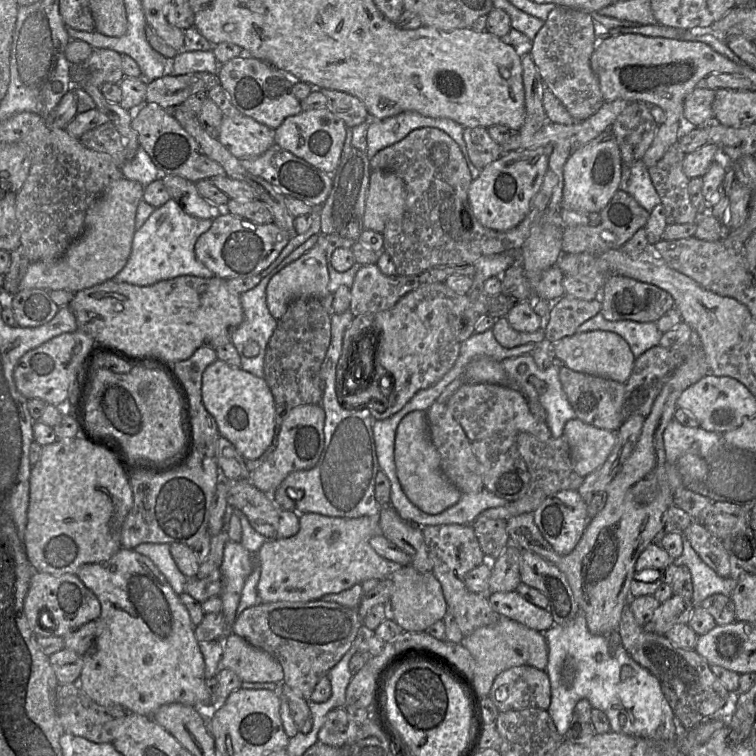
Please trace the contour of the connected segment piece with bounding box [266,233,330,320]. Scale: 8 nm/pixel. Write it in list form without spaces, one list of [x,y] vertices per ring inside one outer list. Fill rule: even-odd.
[[[320,233],[318,235],[317,243],[309,251],[278,272],[267,285],[267,307],[276,320],[279,320],[285,314],[292,300],[303,296],[323,299],[330,293],[328,290],[329,272],[326,261],[328,241],[326,234]]]

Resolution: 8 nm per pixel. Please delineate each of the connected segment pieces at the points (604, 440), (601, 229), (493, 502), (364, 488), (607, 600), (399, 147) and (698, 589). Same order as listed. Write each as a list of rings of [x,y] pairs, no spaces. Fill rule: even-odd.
[[[579,419],[566,422],[563,434],[568,442],[574,471],[586,477],[604,464],[615,442],[615,431],[586,424]]]
[[[618,190],[599,212],[600,223],[597,226],[564,227],[563,254],[582,252],[602,254],[609,250],[620,249],[639,229],[646,226],[649,214],[631,195]]]
[[[483,488],[478,493],[462,493],[456,504],[439,514],[427,514],[409,500],[408,502],[412,505],[409,509],[413,513],[417,513],[426,518],[420,519],[420,523],[416,523],[420,528],[449,524],[472,525],[477,516],[483,511],[508,504],[507,500],[496,496],[486,488]]]
[[[350,310],[331,314],[331,341],[320,369],[323,395],[320,402],[325,413],[323,427],[324,446],[317,464],[307,470],[290,473],[280,484],[281,488],[296,490],[295,513],[318,513],[331,517],[378,517],[382,505],[375,499],[375,478],[379,471],[374,447],[372,409],[353,410],[344,407],[339,396],[336,368],[341,356],[343,338],[354,316]]]
[[[694,341],[691,354],[676,368],[656,397],[651,412],[645,417],[640,436],[632,453],[607,485],[605,491],[606,501],[603,508],[589,520],[581,539],[569,554],[560,555],[554,551],[534,523],[533,513],[523,513],[506,521],[510,544],[516,545],[521,550],[528,550],[538,554],[546,561],[554,564],[566,576],[575,600],[579,605],[580,612],[585,614],[588,629],[594,635],[608,636],[610,633],[618,631],[622,611],[631,599],[630,584],[636,573],[635,563],[646,547],[655,542],[655,537],[661,529],[662,515],[672,504],[672,494],[675,492],[666,480],[663,432],[673,419],[674,412],[677,409],[676,401],[681,393],[707,374],[709,374],[709,366],[705,353],[700,343]],[[649,492],[652,492],[652,497],[645,500],[644,495]]]
[[[431,127],[415,129],[399,142],[379,150],[370,160],[369,165],[371,170],[393,172],[401,178],[405,186],[406,200],[403,215],[401,218],[390,220],[382,232],[383,250],[391,257],[400,276],[416,276],[430,269],[474,265],[481,257],[519,250],[529,237],[531,227],[547,209],[558,182],[557,176],[548,169],[524,220],[510,230],[495,231],[482,226],[475,218],[468,201],[468,189],[472,182],[470,171],[459,146],[442,130]]]
[[[683,535],[683,552],[679,562],[685,565],[691,574],[693,595],[691,602],[698,607],[703,600],[714,594],[730,596],[738,584],[740,574],[721,577],[711,569],[695,552],[691,543]]]

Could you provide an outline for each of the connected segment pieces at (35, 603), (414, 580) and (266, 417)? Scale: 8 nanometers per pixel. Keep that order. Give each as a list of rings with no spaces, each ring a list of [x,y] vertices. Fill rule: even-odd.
[[[34,571],[24,610],[30,628],[37,636],[60,636],[95,621],[101,614],[101,604],[76,574],[52,575]],[[42,624],[42,625],[41,625]]]
[[[405,566],[405,567],[398,568],[396,571],[394,571],[390,575],[389,578],[393,581],[392,595],[390,597],[388,604],[383,604],[383,605],[388,605],[388,618],[393,619],[404,631],[417,632],[417,633],[425,632],[427,630],[427,628],[430,627],[431,625],[433,625],[435,622],[443,620],[445,614],[448,611],[448,607],[447,607],[447,603],[446,603],[444,595],[443,595],[442,587],[432,572],[420,573],[416,569],[414,569],[412,566]]]
[[[218,359],[203,373],[202,400],[215,419],[220,436],[230,441],[245,460],[258,459],[271,445],[275,427],[275,403],[264,378]]]

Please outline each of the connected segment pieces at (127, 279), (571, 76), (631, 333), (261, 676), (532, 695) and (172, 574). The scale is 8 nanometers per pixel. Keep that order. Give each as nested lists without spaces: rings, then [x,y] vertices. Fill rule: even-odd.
[[[174,200],[156,208],[142,227],[136,230],[132,250],[125,267],[111,280],[137,286],[150,286],[179,276],[212,278],[214,273],[195,256],[198,238],[207,232],[214,219],[200,219],[187,214]]]
[[[557,7],[548,14],[532,41],[530,54],[543,83],[576,123],[590,118],[604,104],[599,80],[590,65],[595,46],[593,20],[588,12],[564,7]]]
[[[600,313],[581,324],[576,333],[595,330],[609,331],[621,336],[629,345],[635,358],[659,345],[663,334],[658,330],[655,322],[609,321]]]
[[[228,633],[223,640],[220,669],[230,669],[242,682],[283,683],[281,664],[269,653],[252,646],[235,633]]]
[[[522,665],[501,672],[487,696],[498,711],[536,708],[547,710],[551,703],[551,685],[545,670]]]
[[[142,543],[134,550],[147,556],[164,575],[177,595],[184,593],[184,586],[188,578],[181,573],[177,567],[171,553],[168,543]]]

